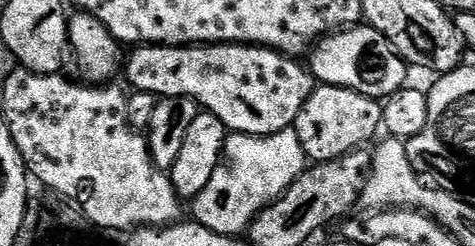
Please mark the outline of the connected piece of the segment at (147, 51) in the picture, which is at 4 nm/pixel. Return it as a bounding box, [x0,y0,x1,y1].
[123,45,303,135]

